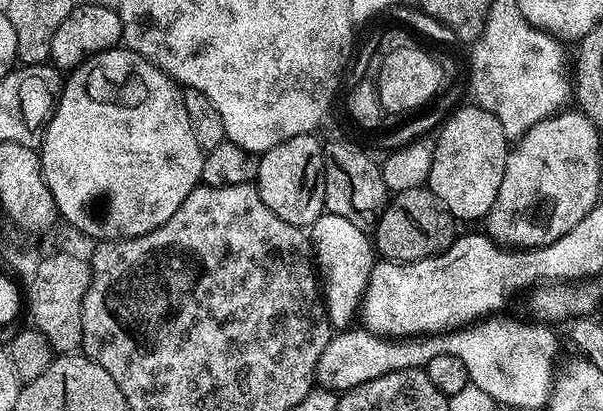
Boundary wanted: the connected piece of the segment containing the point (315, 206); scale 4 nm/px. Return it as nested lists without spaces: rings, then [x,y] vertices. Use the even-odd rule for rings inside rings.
[[[315,134],[290,137],[282,145],[263,152],[256,165],[254,186],[266,205],[282,221],[295,227],[311,228],[320,215],[325,214],[324,206],[324,143],[316,140]]]

